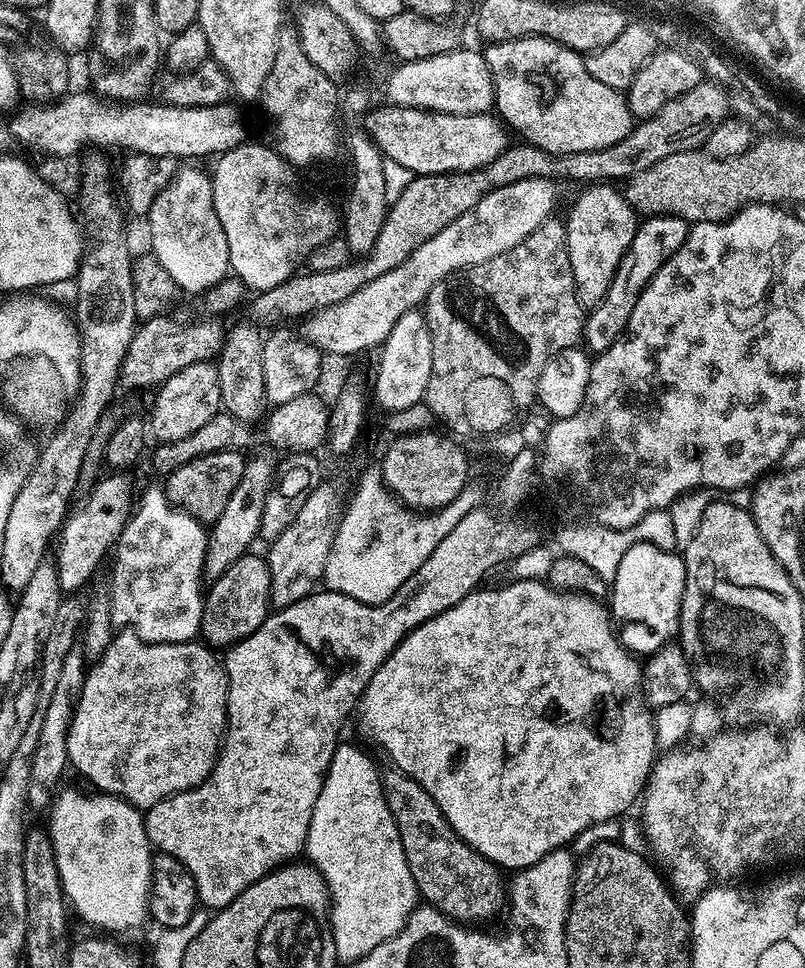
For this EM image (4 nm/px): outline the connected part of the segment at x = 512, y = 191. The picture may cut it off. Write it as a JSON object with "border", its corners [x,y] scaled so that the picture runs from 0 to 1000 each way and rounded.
{"border":[[[650,186],[604,200],[594,213],[579,217],[579,221],[564,225],[564,229],[544,238],[544,242],[524,250],[524,254],[516,256],[498,273],[489,275],[489,279],[470,283],[465,291],[455,291],[455,295],[435,304],[430,312],[420,312],[420,316],[381,327],[381,352],[407,368],[437,368],[441,364],[476,356],[484,341],[489,341],[489,333],[494,333],[499,324],[520,319],[549,287],[560,281],[609,271],[609,267],[630,262],[643,250],[658,246],[658,242],[687,222],[686,214],[691,209],[686,205],[686,194],[684,186]]]}

